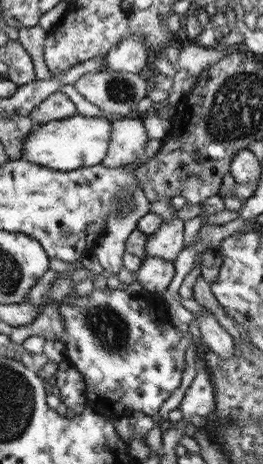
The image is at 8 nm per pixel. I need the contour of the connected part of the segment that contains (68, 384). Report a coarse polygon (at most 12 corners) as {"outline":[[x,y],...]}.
{"outline":[[66,359],[51,382],[77,416],[86,409],[83,378]]}

